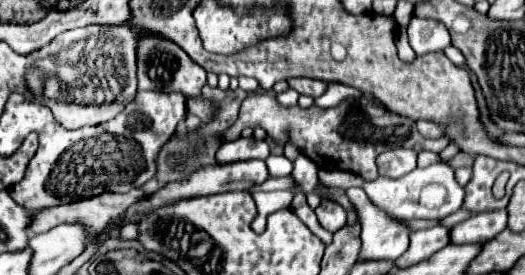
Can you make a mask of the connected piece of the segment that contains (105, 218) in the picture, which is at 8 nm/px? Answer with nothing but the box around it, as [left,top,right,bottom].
[29,189,149,237]

